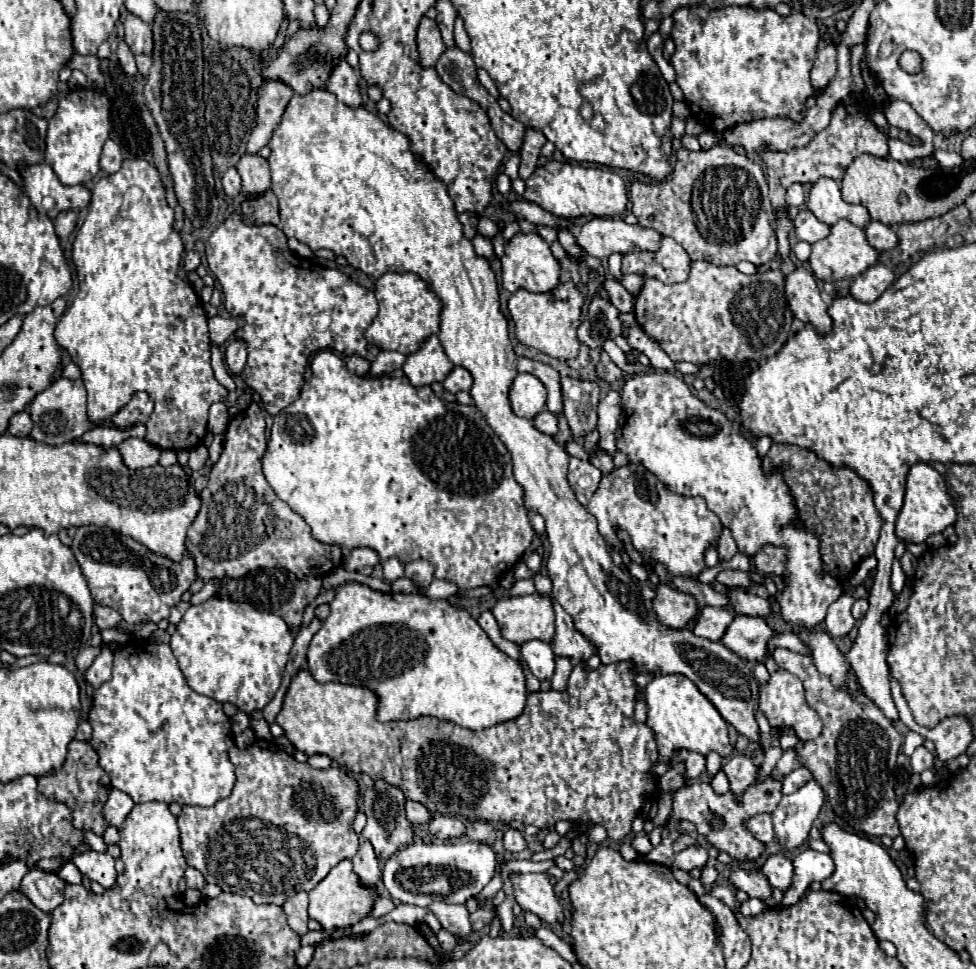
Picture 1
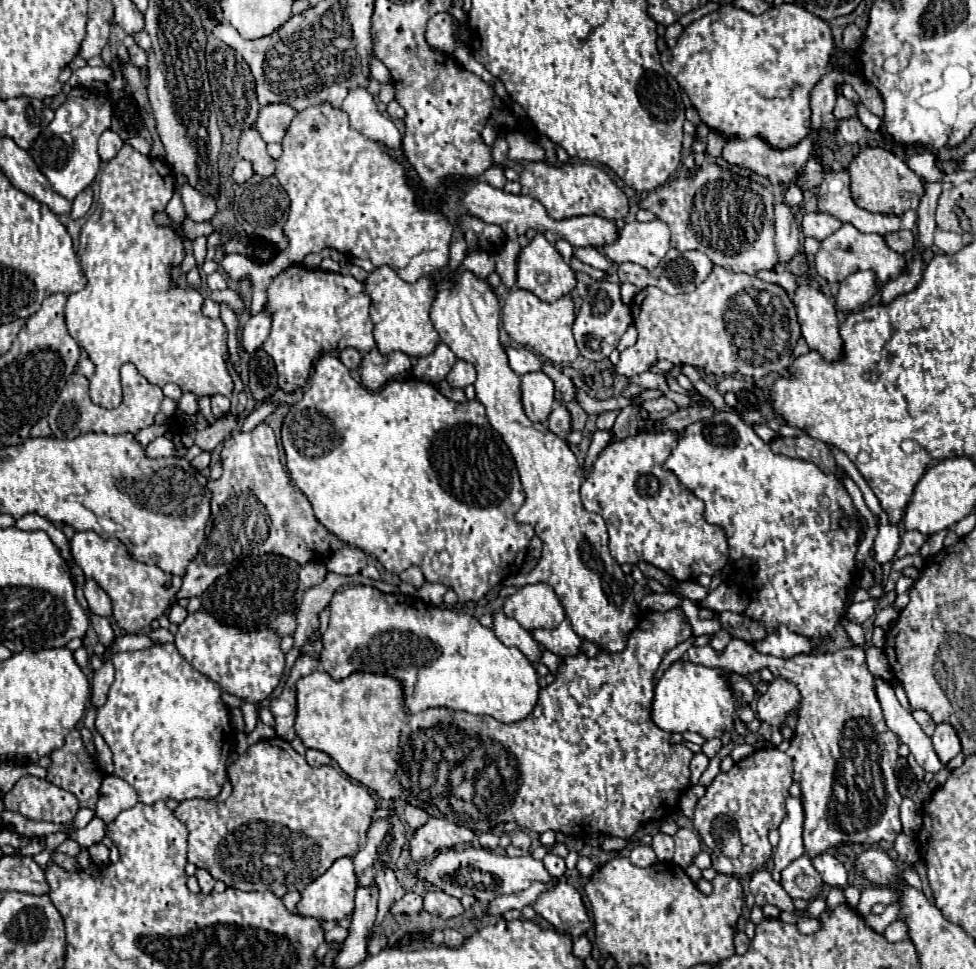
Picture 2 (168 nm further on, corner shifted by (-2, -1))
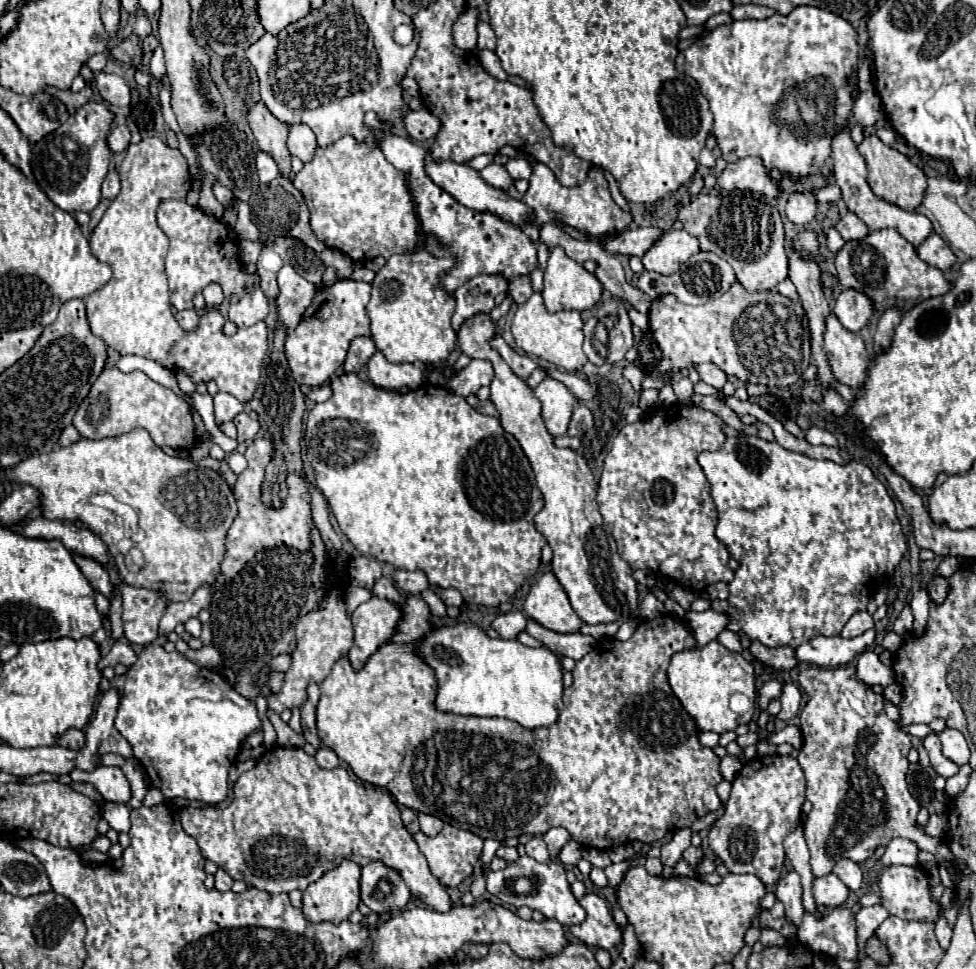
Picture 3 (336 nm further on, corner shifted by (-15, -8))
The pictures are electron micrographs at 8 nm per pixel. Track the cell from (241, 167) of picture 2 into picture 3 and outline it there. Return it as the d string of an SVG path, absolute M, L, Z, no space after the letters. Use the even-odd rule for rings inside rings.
M259 152L257 154L257 172L259 172L259 180L261 182L271 182L279 176L279 168L275 164L275 158L267 152Z

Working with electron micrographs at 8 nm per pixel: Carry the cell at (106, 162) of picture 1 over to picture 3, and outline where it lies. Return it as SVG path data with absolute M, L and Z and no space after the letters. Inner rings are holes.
M119 124L119 126L113 126L109 136L107 136L107 142L109 142L109 148L113 152L125 152L125 148L129 146L129 138L131 138L131 132L125 124Z

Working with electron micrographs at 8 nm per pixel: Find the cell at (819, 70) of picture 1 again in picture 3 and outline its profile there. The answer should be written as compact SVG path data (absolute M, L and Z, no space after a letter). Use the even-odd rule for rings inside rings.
M849 126L839 132L835 138L833 138L833 174L835 174L835 182L841 186L843 190L843 200L847 204L847 208L851 212L855 212L871 230L883 230L883 228L893 228L897 230L907 242L911 242L915 248L921 246L929 234L933 234L933 224L927 216L919 214L919 212L907 212L891 202L885 202L881 200L879 196L873 194L873 190L869 188L867 184L867 166L865 166L865 160L861 158L861 154L857 152L857 146L853 144L851 136L849 136Z

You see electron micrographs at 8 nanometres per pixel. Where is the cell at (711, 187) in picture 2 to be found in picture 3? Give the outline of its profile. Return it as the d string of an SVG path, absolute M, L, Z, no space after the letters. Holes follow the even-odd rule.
M733 192L733 194L699 194L691 200L691 204L685 204L679 208L679 220L683 222L683 228L699 238L701 250L711 250L725 258L733 270L737 280L743 284L747 292L763 292L773 290L779 282L787 278L787 254L785 254L785 232L783 232L783 220L775 206L769 206L755 198L751 192Z

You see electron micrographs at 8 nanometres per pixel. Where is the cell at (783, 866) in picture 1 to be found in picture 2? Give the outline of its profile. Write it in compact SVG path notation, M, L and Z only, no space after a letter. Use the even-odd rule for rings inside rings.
M802 855L800 859L792 861L782 871L780 883L782 883L782 889L792 899L806 899L806 901L812 901L814 897L818 897L822 891L822 885L824 885L820 875L812 867L808 855Z

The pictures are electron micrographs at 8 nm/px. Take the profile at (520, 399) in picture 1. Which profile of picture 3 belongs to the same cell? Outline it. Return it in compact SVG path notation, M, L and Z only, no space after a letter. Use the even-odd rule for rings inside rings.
M543 378L543 382L535 388L535 396L543 406L541 418L549 434L563 436L571 422L571 412L577 398L567 390L563 382L557 382L553 378Z

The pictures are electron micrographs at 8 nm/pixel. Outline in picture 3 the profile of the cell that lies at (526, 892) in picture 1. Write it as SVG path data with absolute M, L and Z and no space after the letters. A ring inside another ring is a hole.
M585 894L579 902L587 910L587 920L583 924L571 926L571 934L589 948L611 950L613 946L619 946L623 942L623 930L613 920L605 898L597 894Z

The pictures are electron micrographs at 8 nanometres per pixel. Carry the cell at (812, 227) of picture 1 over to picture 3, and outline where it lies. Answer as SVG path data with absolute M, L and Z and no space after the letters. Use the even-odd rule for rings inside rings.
M853 212L845 214L839 222L837 222L837 230L843 236L843 240L861 240L863 236L867 236L871 230L867 228L867 224L863 224L863 220L859 220L859 216L855 216Z

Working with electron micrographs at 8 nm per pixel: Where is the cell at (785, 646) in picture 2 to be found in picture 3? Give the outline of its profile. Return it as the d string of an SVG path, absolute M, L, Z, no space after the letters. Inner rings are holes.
M875 628L849 640L841 636L835 638L817 636L807 644L801 644L795 652L799 662L803 664L813 664L821 668L839 668L853 662L865 648L871 648L873 644L875 644Z

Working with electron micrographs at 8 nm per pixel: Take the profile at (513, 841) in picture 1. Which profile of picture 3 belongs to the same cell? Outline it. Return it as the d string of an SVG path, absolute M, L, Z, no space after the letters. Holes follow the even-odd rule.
M533 836L533 838L525 844L525 850L527 850L527 854L529 854L531 858L535 858L537 862L547 862L547 860L551 860L549 850L547 850L547 844L543 842L541 836Z

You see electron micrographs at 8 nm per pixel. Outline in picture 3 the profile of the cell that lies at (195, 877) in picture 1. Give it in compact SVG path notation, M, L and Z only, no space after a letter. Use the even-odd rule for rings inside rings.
M219 868L217 874L215 874L215 888L221 890L221 892L227 892L227 890L231 890L231 886L233 886L231 876L227 876L227 872L223 872L223 870Z

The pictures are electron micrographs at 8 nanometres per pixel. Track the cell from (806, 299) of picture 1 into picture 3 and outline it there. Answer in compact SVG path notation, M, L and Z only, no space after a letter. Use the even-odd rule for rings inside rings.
M833 314L827 318L825 352L829 356L833 374L841 384L855 390L863 388L871 356L867 354L861 334L845 330Z

